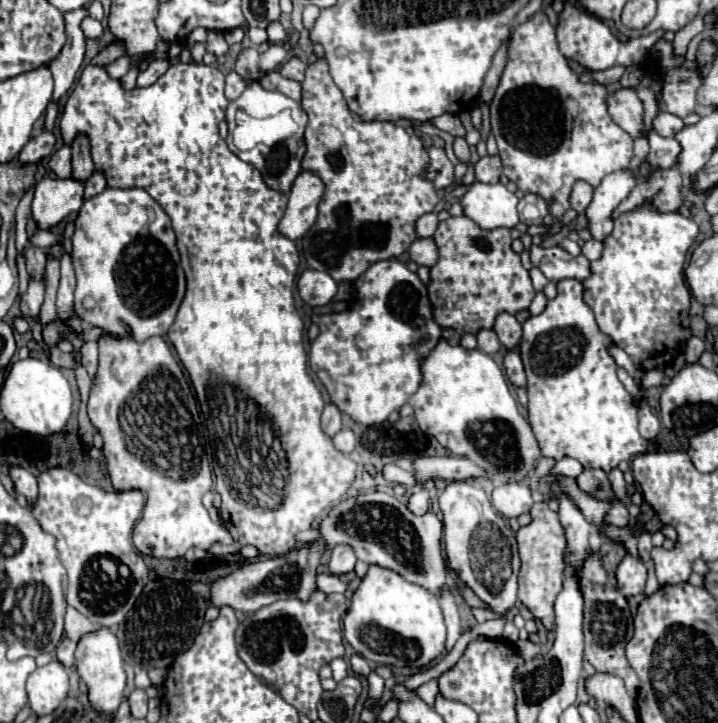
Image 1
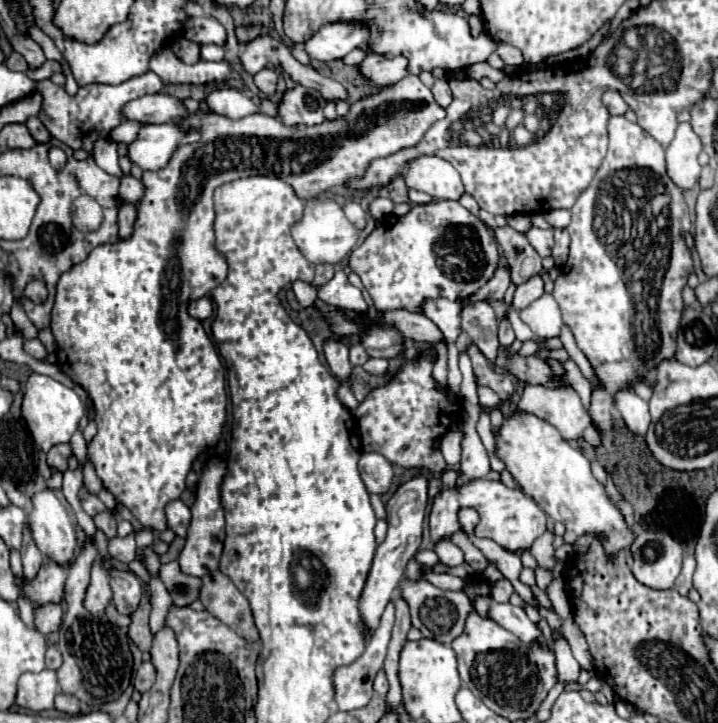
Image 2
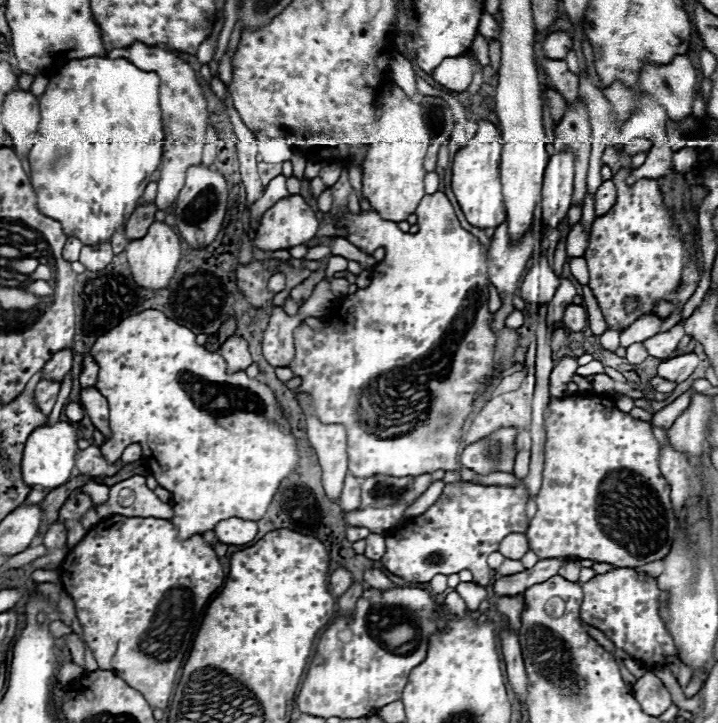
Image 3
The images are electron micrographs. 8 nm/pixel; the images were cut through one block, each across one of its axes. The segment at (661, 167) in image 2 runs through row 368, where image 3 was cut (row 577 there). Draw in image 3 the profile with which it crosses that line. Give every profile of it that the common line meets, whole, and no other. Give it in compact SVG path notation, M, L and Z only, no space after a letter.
M616 568L594 576L590 582L584 582L582 588L584 602L580 608L580 618L602 630L618 648L632 654L634 660L650 666L650 662L664 662L664 654L676 654L674 640L658 616L660 600L666 600L666 592L656 586L654 578L638 574L634 568Z

